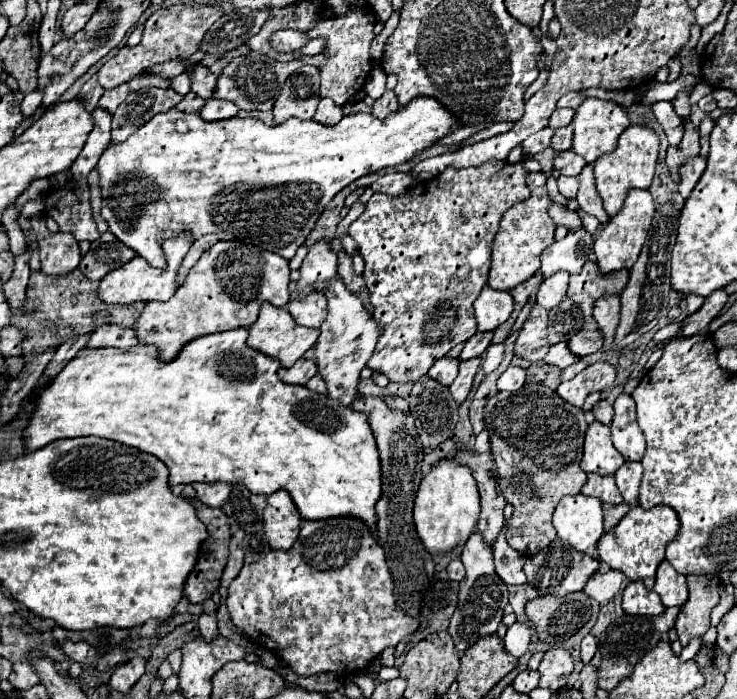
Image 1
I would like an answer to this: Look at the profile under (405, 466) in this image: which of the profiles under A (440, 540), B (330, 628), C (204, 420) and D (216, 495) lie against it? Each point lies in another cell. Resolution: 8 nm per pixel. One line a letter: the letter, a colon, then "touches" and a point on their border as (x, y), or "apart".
A: touches (414, 522)
B: touches (392, 578)
C: touches (378, 457)
D: apart

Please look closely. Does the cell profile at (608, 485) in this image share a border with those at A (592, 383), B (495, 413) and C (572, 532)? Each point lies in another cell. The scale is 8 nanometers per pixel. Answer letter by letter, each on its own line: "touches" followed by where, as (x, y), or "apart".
A: apart
B: touches (584, 484)
C: touches (592, 496)

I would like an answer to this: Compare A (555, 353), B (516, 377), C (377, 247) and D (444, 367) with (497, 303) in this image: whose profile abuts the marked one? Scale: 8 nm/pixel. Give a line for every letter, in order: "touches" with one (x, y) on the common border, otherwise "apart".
A: apart
B: apart
C: touches (473, 308)
D: apart

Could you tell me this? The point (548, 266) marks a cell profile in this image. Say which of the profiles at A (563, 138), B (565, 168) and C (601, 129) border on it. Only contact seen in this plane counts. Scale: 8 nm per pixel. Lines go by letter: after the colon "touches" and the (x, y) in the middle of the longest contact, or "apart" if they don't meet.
A: apart
B: apart
C: apart

